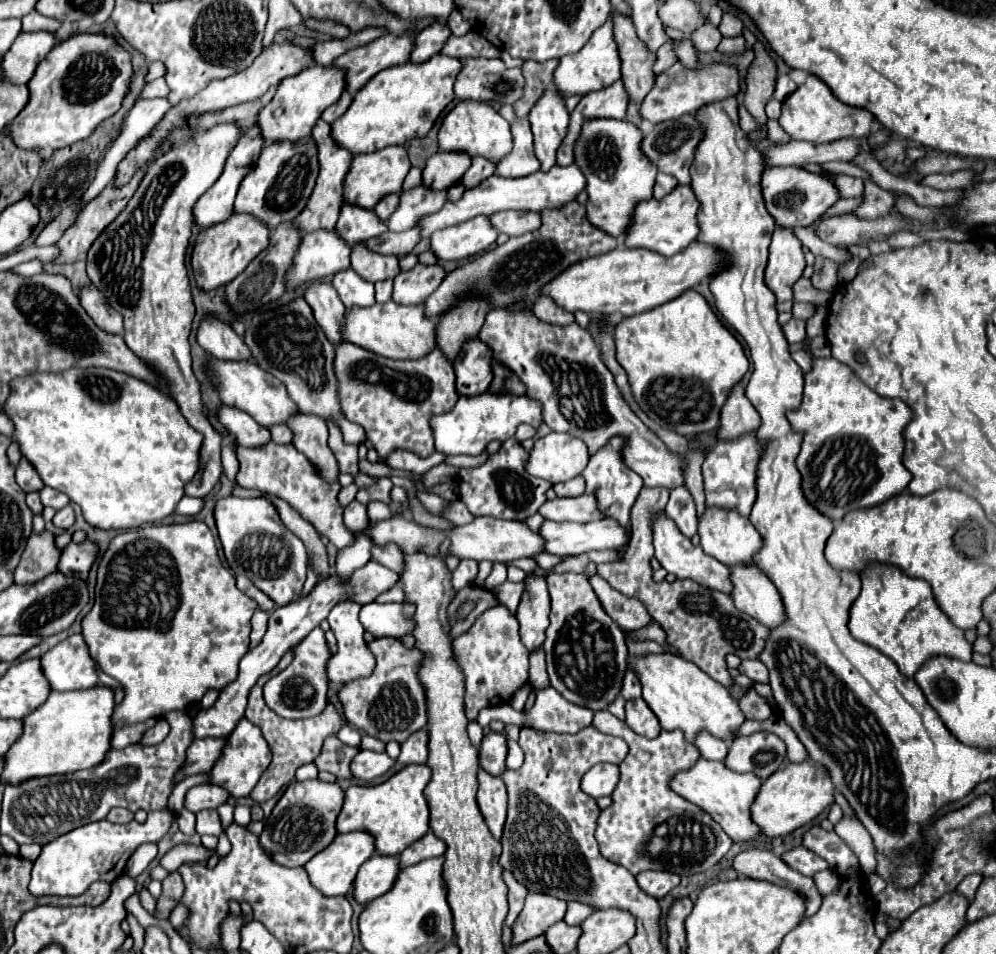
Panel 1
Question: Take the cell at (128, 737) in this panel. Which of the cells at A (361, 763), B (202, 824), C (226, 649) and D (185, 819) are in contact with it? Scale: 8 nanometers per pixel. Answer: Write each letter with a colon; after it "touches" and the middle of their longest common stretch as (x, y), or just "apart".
A: apart
B: apart
C: touches (136, 723)
D: apart

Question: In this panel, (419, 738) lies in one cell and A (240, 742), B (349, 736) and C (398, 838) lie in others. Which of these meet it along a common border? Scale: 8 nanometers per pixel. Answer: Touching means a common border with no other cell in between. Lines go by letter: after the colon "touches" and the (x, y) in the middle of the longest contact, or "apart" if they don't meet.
A: apart
B: apart
C: touches (414, 763)

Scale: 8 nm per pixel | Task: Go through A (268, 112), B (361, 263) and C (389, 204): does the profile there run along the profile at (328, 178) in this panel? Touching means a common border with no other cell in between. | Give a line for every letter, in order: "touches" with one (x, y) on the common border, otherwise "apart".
A: touches (313, 126)
B: apart
C: apart

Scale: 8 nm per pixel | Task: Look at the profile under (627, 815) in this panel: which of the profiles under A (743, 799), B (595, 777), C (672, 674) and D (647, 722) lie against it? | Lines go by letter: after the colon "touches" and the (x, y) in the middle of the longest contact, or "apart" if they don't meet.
A: touches (698, 804)
B: touches (619, 779)
C: touches (682, 735)
D: touches (640, 734)

